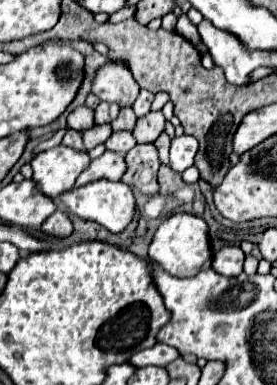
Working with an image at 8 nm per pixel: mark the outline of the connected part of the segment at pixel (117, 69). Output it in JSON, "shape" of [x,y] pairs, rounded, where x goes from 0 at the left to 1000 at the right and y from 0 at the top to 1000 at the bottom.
{"shape":[[[390,158],[368,169],[332,210],[332,242],[354,247],[368,262],[419,262],[433,278],[477,273],[498,252],[498,221],[462,184],[448,158]]]}

